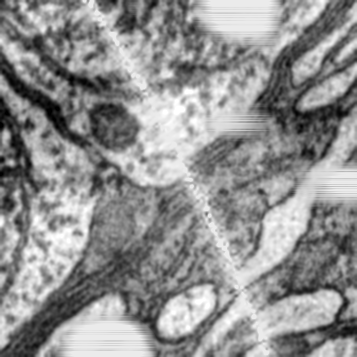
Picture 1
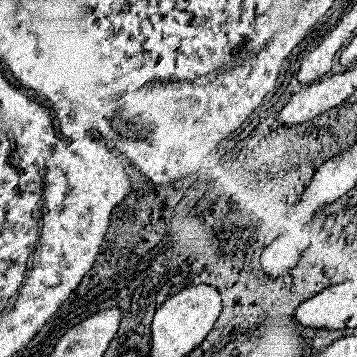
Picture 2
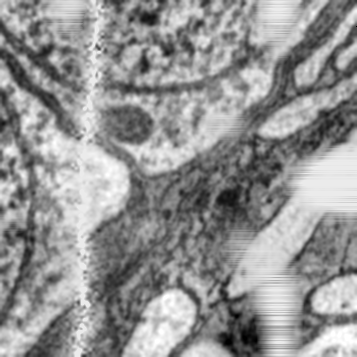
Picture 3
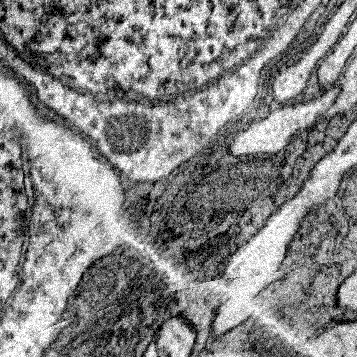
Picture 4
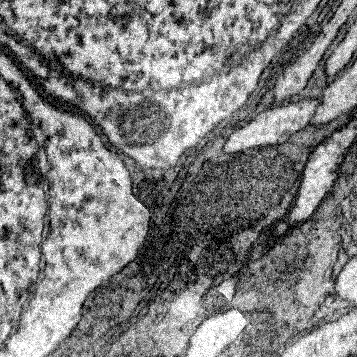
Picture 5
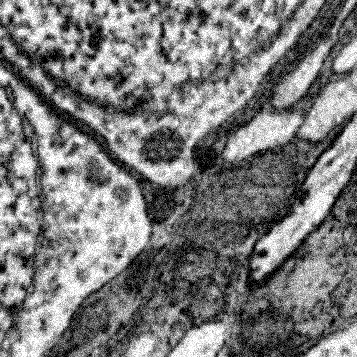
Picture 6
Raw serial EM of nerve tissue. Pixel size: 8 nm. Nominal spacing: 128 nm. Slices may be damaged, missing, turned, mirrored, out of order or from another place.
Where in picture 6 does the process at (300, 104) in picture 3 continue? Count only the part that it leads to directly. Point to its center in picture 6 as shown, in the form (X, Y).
(269, 130)

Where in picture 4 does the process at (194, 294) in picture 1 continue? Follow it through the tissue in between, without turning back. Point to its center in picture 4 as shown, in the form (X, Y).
(171, 348)

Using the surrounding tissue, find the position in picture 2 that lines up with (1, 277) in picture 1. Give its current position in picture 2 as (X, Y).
(12, 268)

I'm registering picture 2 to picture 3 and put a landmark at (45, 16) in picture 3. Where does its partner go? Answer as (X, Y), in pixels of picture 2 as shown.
(31, 10)

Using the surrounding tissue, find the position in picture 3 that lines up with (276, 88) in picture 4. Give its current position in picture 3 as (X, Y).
(291, 79)

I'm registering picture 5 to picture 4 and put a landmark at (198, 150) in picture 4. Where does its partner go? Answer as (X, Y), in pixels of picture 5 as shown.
(203, 140)

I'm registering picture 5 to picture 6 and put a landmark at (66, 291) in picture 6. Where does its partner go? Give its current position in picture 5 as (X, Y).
(73, 290)

